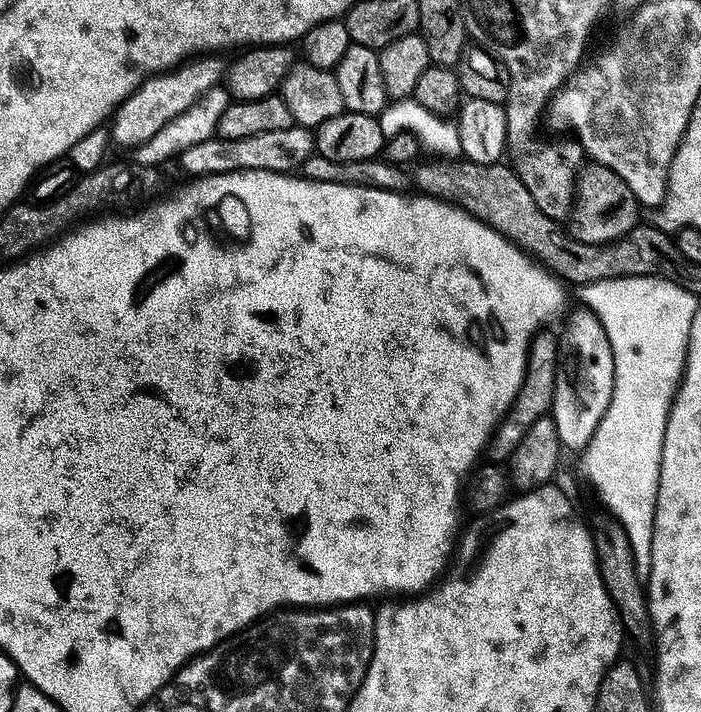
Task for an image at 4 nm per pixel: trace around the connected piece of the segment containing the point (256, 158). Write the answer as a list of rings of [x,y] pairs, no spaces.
[[[294,126],[290,130],[278,130],[274,134],[258,134],[255,138],[242,138],[242,142],[230,142],[213,138],[186,149],[178,157],[178,163],[192,178],[236,174],[246,170],[266,170],[267,172],[295,173],[303,169],[304,163],[317,155],[316,133],[311,128]]]

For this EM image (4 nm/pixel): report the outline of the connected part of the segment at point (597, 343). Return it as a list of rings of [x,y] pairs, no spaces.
[[[580,306],[580,309],[570,316],[563,321],[564,333],[561,331],[558,336],[560,365],[550,413],[551,419],[557,422],[578,419],[580,412],[576,408],[593,408],[596,414],[600,414],[610,410],[610,402],[614,402],[616,385],[614,350],[610,346],[610,338],[602,322],[596,317],[595,312],[584,306]]]

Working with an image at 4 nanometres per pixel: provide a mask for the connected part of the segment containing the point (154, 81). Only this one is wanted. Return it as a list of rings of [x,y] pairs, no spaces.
[[[210,54],[180,65],[177,69],[152,77],[113,116],[110,129],[116,145],[135,150],[155,138],[170,121],[195,106],[209,91],[219,87],[226,78],[228,64],[224,58]]]

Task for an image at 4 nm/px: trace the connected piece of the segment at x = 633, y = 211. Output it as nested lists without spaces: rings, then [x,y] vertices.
[[[589,163],[581,167],[580,179],[576,181],[576,207],[570,217],[570,231],[574,239],[587,244],[612,244],[630,234],[630,230],[641,227],[640,212],[642,206],[618,174],[606,170],[606,166],[601,164]]]

